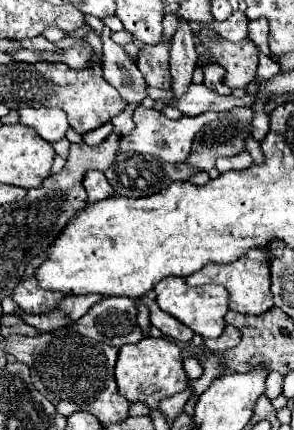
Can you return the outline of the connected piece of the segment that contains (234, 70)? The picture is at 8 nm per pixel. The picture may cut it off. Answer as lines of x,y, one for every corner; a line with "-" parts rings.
196,37
196,53
198,67
204,67
206,63
218,63
220,67
226,69
226,85
230,89
246,87
256,77
260,53
250,39
232,43
222,37
212,41
200,41

